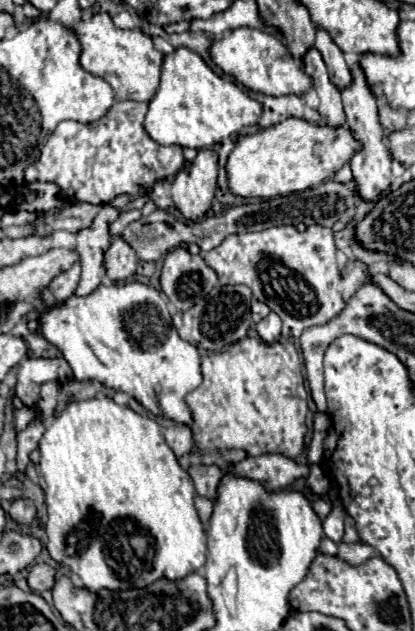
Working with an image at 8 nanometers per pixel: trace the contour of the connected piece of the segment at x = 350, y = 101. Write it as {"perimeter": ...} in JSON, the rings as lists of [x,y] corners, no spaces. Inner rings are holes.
{"perimeter":[[[354,64],[350,70],[352,70],[352,76],[354,76],[354,82],[346,90],[342,90],[342,102],[344,102],[348,128],[354,134],[354,138],[362,144],[362,148],[352,156],[350,166],[352,166],[352,174],[354,174],[356,186],[360,188],[362,200],[374,202],[384,192],[388,192],[388,188],[392,184],[392,158],[388,156],[388,144],[384,144],[384,130],[378,124],[376,96],[370,92],[360,66]]]}

